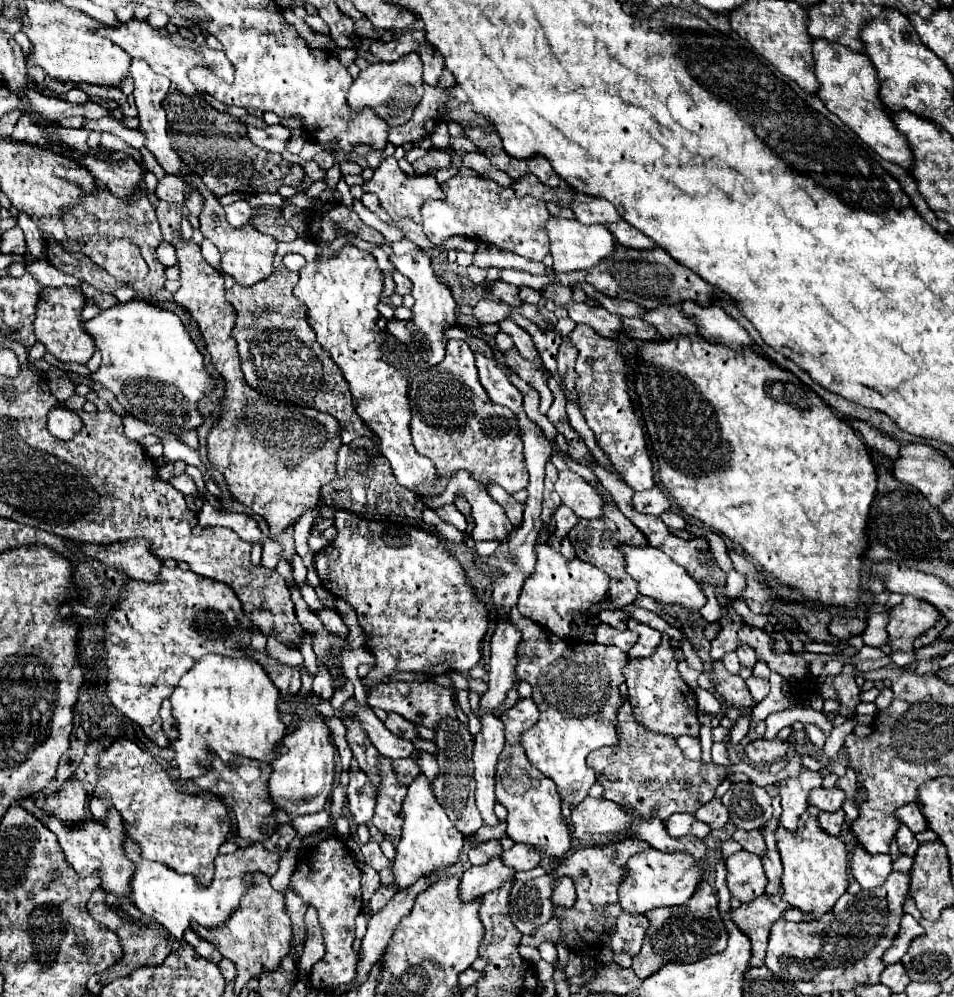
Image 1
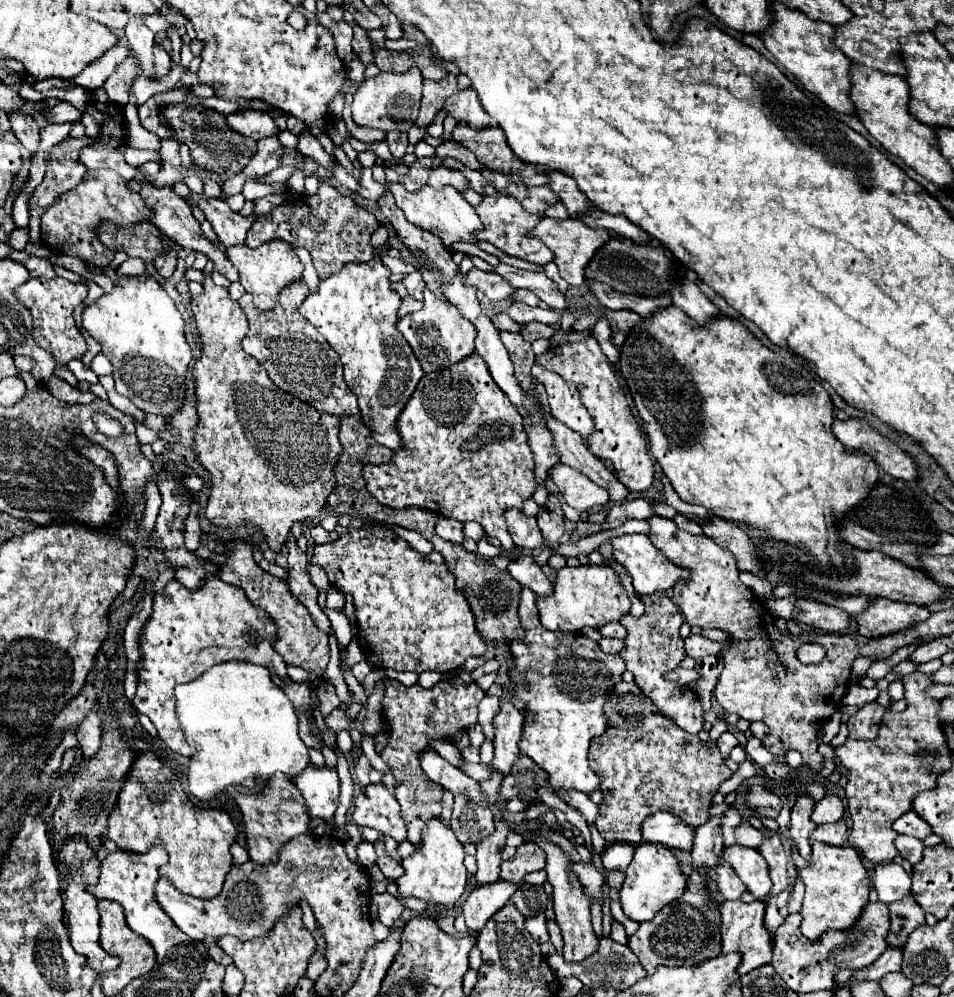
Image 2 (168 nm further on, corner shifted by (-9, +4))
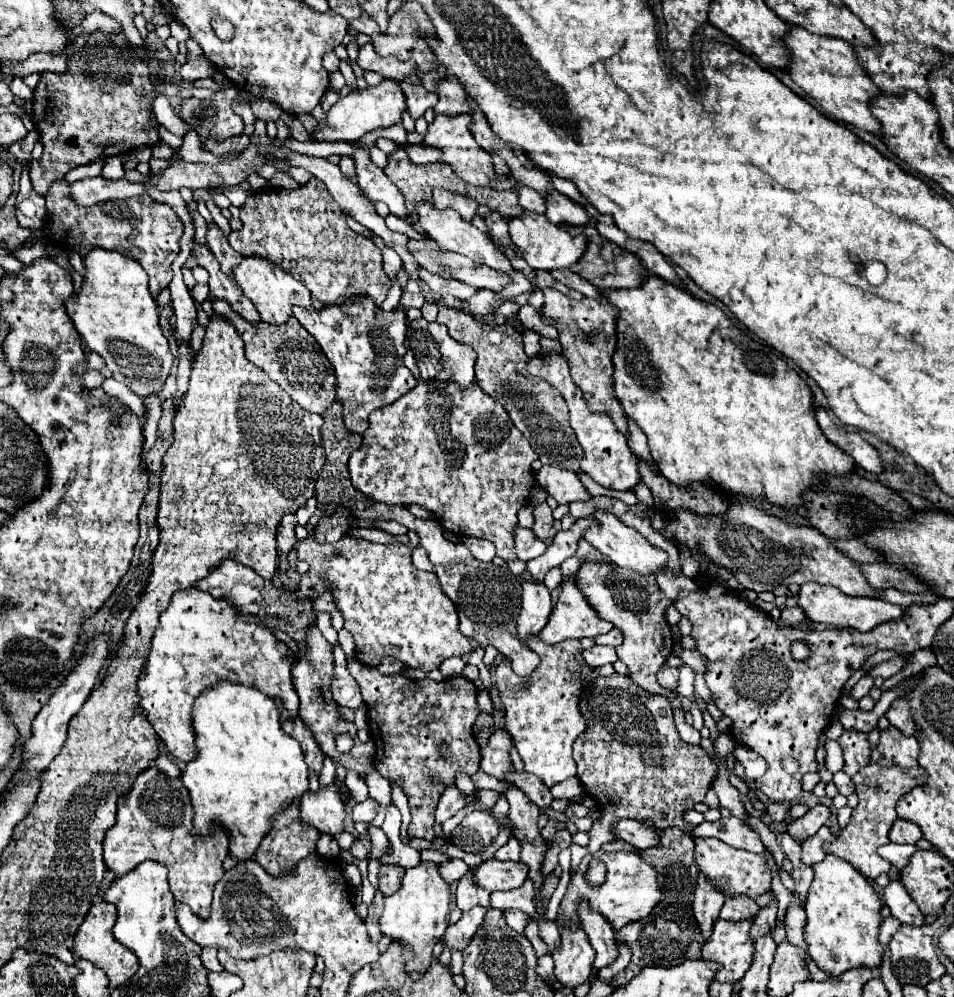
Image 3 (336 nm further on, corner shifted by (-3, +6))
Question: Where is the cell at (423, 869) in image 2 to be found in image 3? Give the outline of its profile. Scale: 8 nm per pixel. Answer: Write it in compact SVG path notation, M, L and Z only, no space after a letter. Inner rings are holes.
M421 862L417 868L409 868L403 878L399 892L385 898L385 910L379 918L381 934L391 938L391 942L405 944L413 950L413 958L405 962L405 974L417 980L431 966L431 952L439 938L445 934L447 916L449 916L449 884L439 876L437 864Z

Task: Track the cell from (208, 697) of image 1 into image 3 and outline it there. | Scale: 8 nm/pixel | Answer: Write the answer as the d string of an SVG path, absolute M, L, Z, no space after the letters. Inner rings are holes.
M217 682L197 698L193 728L197 758L181 774L195 810L193 832L213 834L215 826L223 828L229 836L229 856L245 862L271 830L271 818L307 792L309 772L301 746L281 730L275 700L231 682Z

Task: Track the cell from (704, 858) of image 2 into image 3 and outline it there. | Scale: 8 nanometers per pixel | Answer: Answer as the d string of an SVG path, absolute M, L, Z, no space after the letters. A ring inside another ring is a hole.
M699 874L695 902L693 902L693 916L699 924L699 930L705 942L709 940L709 934L713 932L713 922L719 918L723 902L725 902L723 892L717 892L715 886L709 884L709 880L703 874Z

